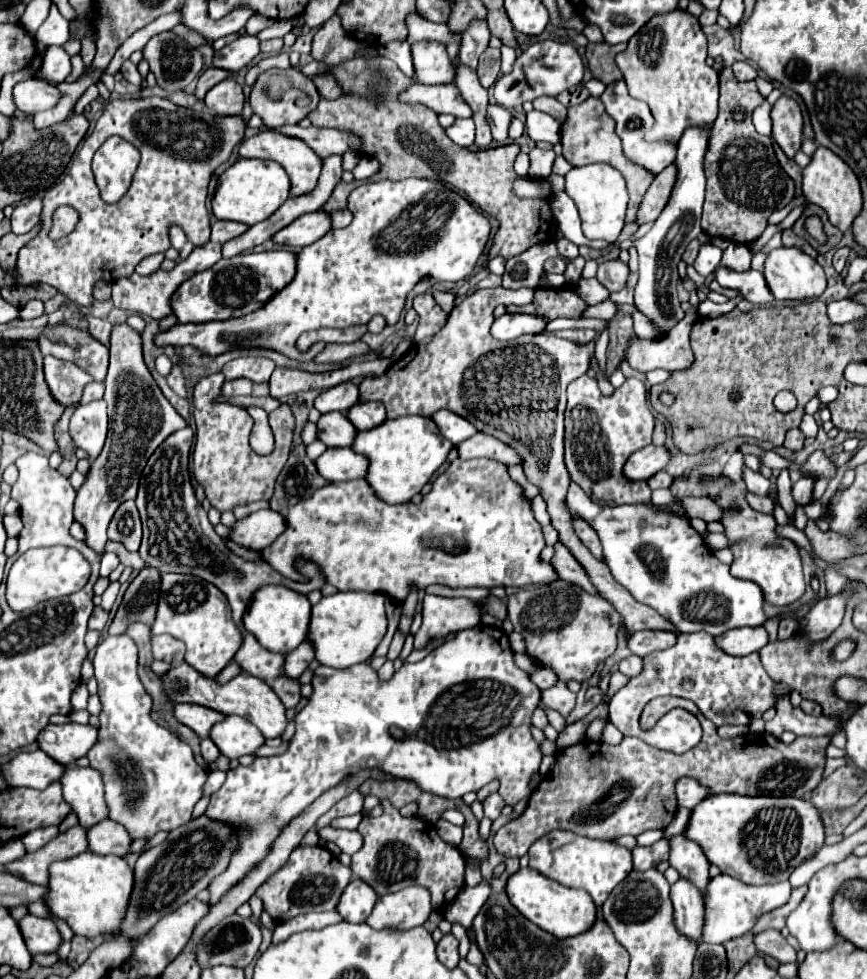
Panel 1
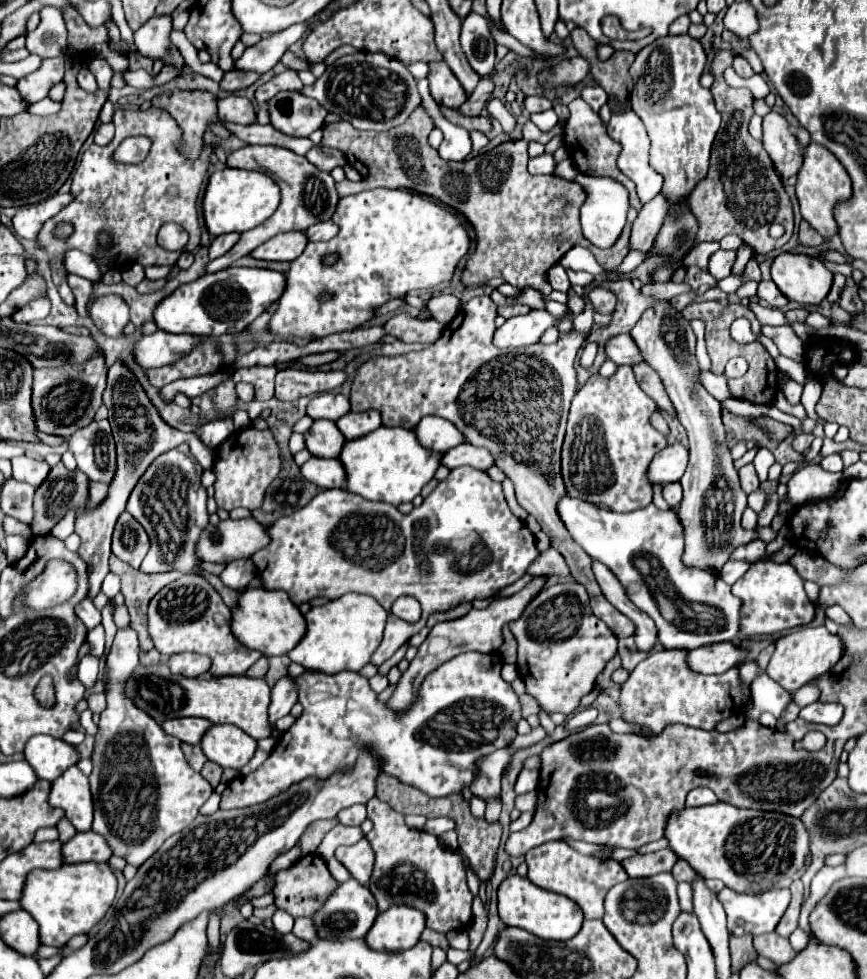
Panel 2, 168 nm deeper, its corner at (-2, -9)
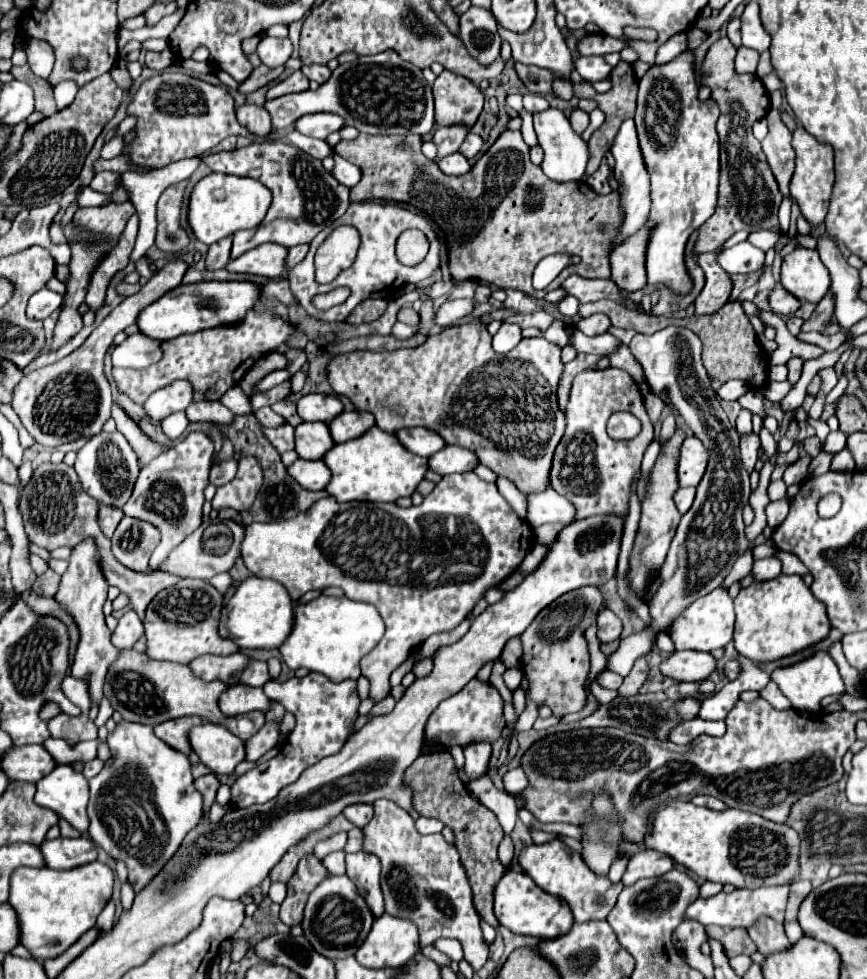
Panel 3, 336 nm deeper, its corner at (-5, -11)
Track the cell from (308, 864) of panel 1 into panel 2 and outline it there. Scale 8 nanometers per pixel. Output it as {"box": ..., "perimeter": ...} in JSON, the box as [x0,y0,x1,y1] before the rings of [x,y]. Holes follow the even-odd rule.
{"box":[273,854,339,918],"perimeter":[[[307,854],[307,856],[299,858],[291,868],[277,872],[277,884],[273,888],[275,906],[279,910],[285,910],[293,918],[315,916],[319,904],[323,904],[323,900],[327,900],[327,896],[331,896],[331,892],[335,892],[337,886],[339,886],[339,882],[331,876],[325,860],[317,854]]]}

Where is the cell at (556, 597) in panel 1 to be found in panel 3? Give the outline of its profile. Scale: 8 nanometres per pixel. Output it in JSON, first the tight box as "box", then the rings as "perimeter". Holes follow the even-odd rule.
{"box":[516,586,604,732],"perimeter":[[[596,586],[572,590],[554,600],[550,606],[546,606],[520,636],[524,646],[524,656],[520,666],[530,680],[530,690],[526,700],[528,706],[516,724],[516,732],[532,728],[534,720],[538,718],[538,704],[550,706],[552,712],[560,716],[584,708],[586,704],[584,682],[590,672],[590,654],[584,630],[592,622],[596,622],[596,614],[602,608],[602,602],[604,602],[602,592]]]}

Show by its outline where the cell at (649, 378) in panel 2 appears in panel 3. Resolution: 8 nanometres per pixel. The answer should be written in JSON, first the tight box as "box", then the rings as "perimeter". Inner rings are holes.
{"box":[608,346,646,384],"perimeter":[[[620,346],[614,354],[608,354],[608,360],[610,360],[610,366],[626,370],[634,378],[634,382],[638,382],[638,384],[646,382],[644,380],[644,370],[638,364],[638,360],[632,356],[632,352],[628,350],[628,346]]]}

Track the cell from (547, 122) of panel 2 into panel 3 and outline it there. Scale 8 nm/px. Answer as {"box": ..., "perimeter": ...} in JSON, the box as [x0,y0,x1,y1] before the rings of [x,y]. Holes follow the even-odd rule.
{"box":[534,108,590,182],"perimeter":[[[548,108],[544,112],[536,112],[534,114],[534,130],[536,130],[536,136],[538,136],[538,142],[544,150],[544,162],[542,162],[542,170],[552,178],[552,180],[558,180],[558,182],[568,182],[568,180],[580,180],[582,178],[582,172],[586,170],[586,166],[580,166],[584,164],[584,160],[588,162],[590,158],[590,152],[588,152],[588,142],[572,130],[568,118],[564,116],[562,110],[558,108]]]}

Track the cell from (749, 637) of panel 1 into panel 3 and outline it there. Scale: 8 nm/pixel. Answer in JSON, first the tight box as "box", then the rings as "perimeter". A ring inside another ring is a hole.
{"box":[660,650,716,682],"perimeter":[[[682,650],[674,652],[660,664],[660,672],[666,678],[674,678],[678,682],[700,682],[706,680],[716,670],[716,660],[710,654]]]}

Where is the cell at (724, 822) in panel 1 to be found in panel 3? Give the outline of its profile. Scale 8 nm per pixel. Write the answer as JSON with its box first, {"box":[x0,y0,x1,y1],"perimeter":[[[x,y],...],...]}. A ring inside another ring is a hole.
{"box":[644,800,800,888],"perimeter":[[[672,800],[664,808],[660,808],[646,832],[644,846],[662,854],[668,854],[674,862],[682,864],[684,868],[692,870],[704,880],[732,884],[734,888],[760,888],[760,886],[776,886],[776,884],[790,884],[790,880],[798,872],[798,854],[800,854],[800,838],[798,834],[786,826],[764,820],[756,814],[746,814],[740,810],[728,808],[726,812],[716,812],[710,808],[694,806],[692,802]]]}

